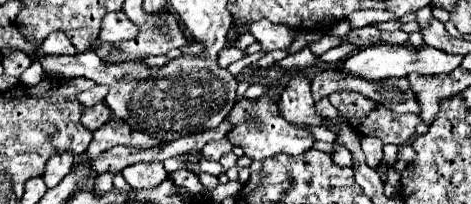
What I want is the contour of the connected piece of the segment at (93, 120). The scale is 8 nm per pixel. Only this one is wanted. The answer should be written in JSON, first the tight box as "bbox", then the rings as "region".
{"bbox":[82,103,110,131],"region":[[[96,103],[92,107],[84,107],[82,111],[82,125],[90,131],[96,131],[110,119],[110,111],[106,103]]]}

